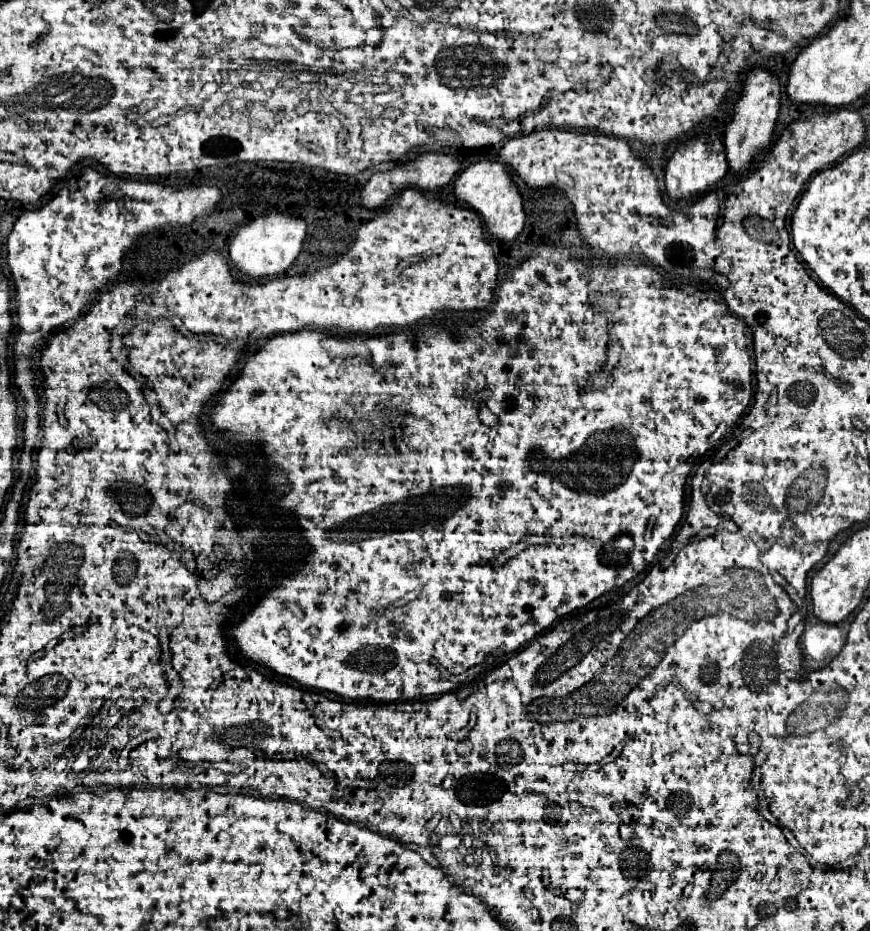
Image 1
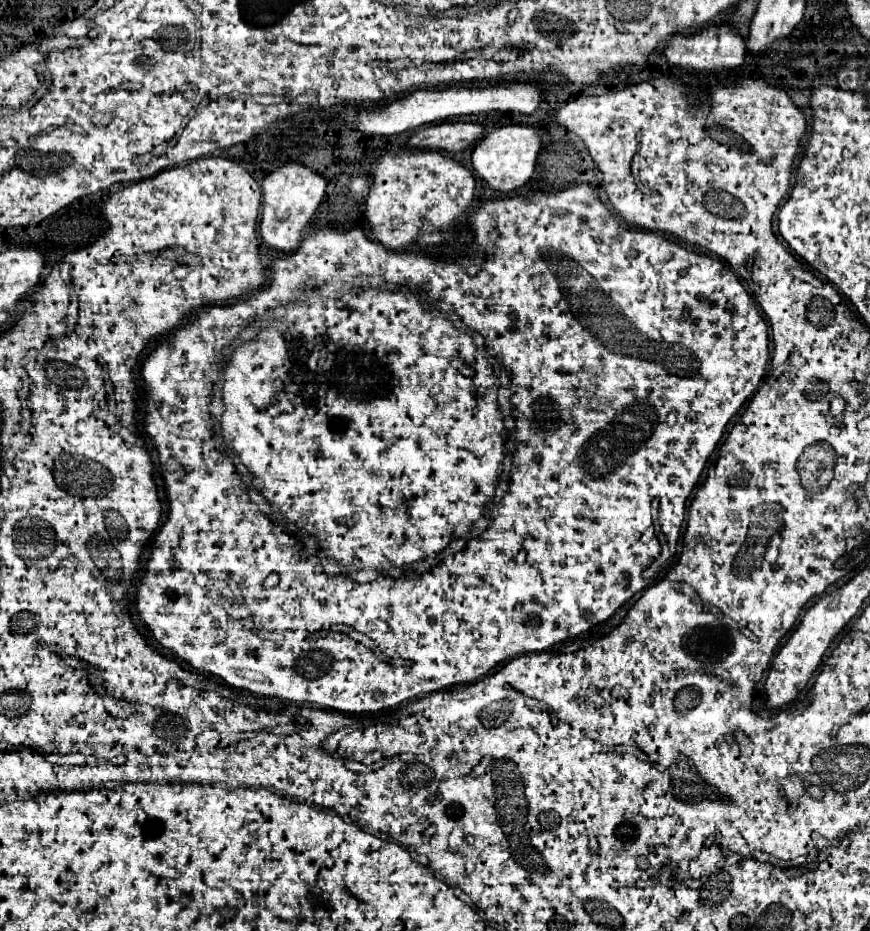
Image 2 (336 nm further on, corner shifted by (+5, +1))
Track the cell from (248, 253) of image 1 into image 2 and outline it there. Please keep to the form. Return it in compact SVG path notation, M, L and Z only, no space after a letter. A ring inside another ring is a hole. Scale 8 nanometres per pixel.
M285 164L285 166L273 170L269 176L265 176L265 180L261 184L263 210L261 210L261 224L259 224L263 242L269 248L279 250L283 254L295 252L301 242L303 228L309 224L311 216L315 214L315 210L319 208L319 204L323 200L325 186L327 186L327 180L321 174L309 170L301 164Z

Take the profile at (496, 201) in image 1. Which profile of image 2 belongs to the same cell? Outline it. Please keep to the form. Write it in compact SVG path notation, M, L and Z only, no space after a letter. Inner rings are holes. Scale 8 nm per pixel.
M503 126L493 130L487 138L483 138L473 154L471 154L471 164L473 170L485 180L485 184L501 194L509 194L517 188L521 188L535 170L535 160L541 148L541 138L533 128L527 126Z

